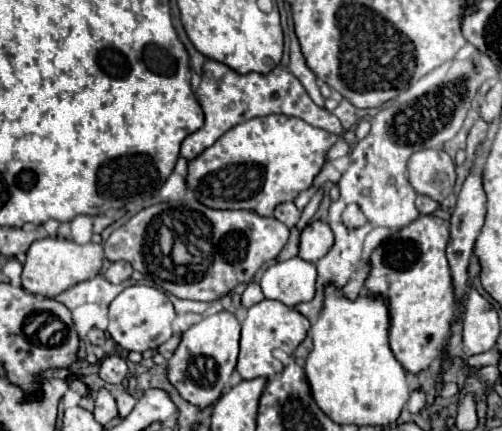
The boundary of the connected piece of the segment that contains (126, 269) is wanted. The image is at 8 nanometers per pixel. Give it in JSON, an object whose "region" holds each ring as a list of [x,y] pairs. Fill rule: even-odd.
{"region":[[[120,260],[120,262],[112,262],[110,264],[110,268],[104,272],[104,278],[110,280],[112,284],[120,284],[120,282],[128,280],[130,274],[132,274],[132,266],[128,262]]]}

